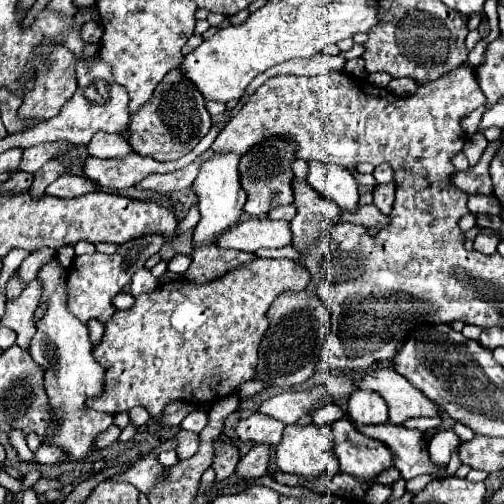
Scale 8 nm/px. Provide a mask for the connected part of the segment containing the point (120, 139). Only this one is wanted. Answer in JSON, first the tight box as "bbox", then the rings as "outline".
{"bbox":[87,131,135,159],"outline":[[[103,131],[93,135],[91,143],[87,145],[87,151],[91,157],[99,157],[99,159],[115,159],[115,157],[123,159],[123,155],[135,153],[123,135],[111,135]]]}

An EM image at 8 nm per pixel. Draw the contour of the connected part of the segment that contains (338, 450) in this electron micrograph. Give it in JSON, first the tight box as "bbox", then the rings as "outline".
{"bbox":[331,419,393,487],"outline":[[[339,419],[331,425],[335,437],[335,455],[341,465],[341,473],[353,475],[359,483],[369,487],[381,471],[393,467],[393,453],[385,443],[361,435],[347,419]]]}

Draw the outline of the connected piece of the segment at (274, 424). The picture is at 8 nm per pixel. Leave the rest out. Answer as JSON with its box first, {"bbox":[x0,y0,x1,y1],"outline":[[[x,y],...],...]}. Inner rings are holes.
{"bbox":[233,413,285,447],"outline":[[[253,413],[251,417],[239,421],[233,439],[239,443],[239,447],[245,445],[247,441],[275,445],[283,437],[283,427],[285,427],[285,423],[279,423],[267,415]]]}

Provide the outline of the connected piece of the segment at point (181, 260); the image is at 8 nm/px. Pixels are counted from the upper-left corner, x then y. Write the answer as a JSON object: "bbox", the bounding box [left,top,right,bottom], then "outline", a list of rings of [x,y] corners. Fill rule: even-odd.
{"bbox":[167,255,191,273],"outline":[[[175,255],[175,257],[167,263],[167,269],[173,271],[173,273],[185,273],[187,267],[189,267],[189,263],[191,263],[191,257],[187,257],[187,255]]]}

